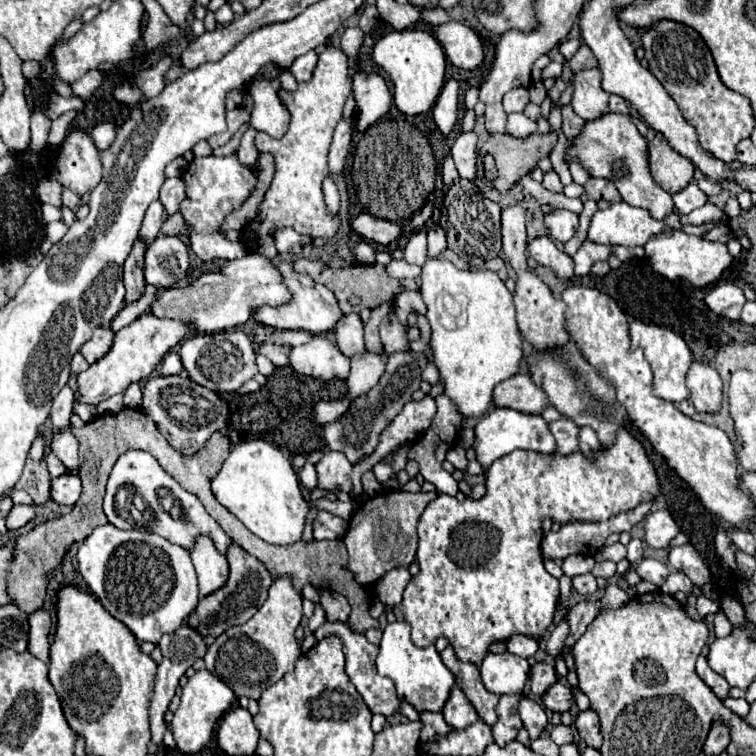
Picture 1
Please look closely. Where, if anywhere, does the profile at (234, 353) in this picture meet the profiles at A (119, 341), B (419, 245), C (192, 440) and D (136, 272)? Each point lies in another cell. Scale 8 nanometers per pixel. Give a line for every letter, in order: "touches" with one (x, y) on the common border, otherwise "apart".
A: touches (183, 339)
B: apart
C: touches (200, 384)
D: apart

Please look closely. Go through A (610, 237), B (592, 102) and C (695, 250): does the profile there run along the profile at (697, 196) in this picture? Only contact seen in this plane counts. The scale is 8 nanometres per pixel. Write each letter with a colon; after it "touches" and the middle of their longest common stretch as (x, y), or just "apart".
A: touches (678, 210)
B: apart
C: apart

